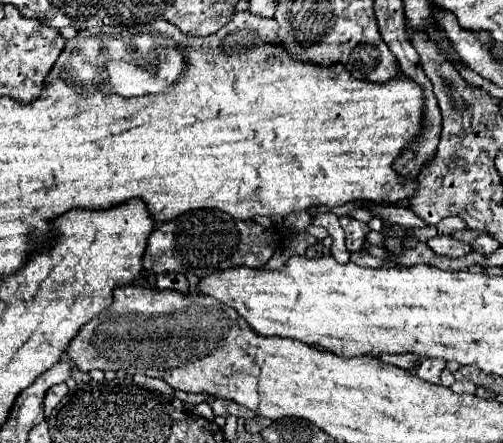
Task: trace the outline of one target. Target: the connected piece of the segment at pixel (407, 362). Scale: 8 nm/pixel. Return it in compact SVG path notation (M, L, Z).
M402 353L402 355L380 355L378 359L380 359L382 363L392 363L392 365L396 365L396 367L400 367L400 369L410 371L410 369L414 369L414 365L416 365L416 361L418 361L418 355L414 355L414 353Z

